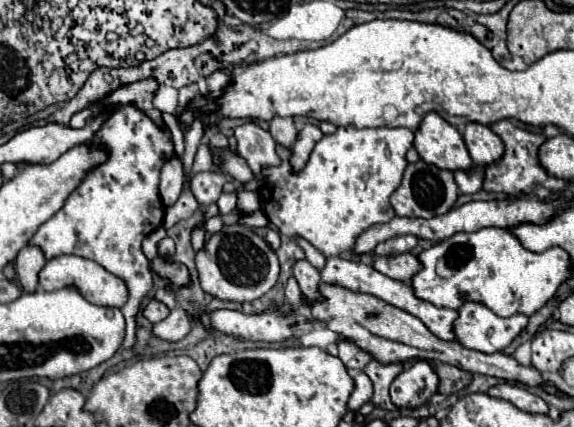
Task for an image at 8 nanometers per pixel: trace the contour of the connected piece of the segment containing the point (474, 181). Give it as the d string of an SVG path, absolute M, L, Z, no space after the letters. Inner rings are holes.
M473 168L473 172L455 172L455 182L459 186L461 192L465 194L473 194L477 190L481 190L481 182L483 182L483 172Z

